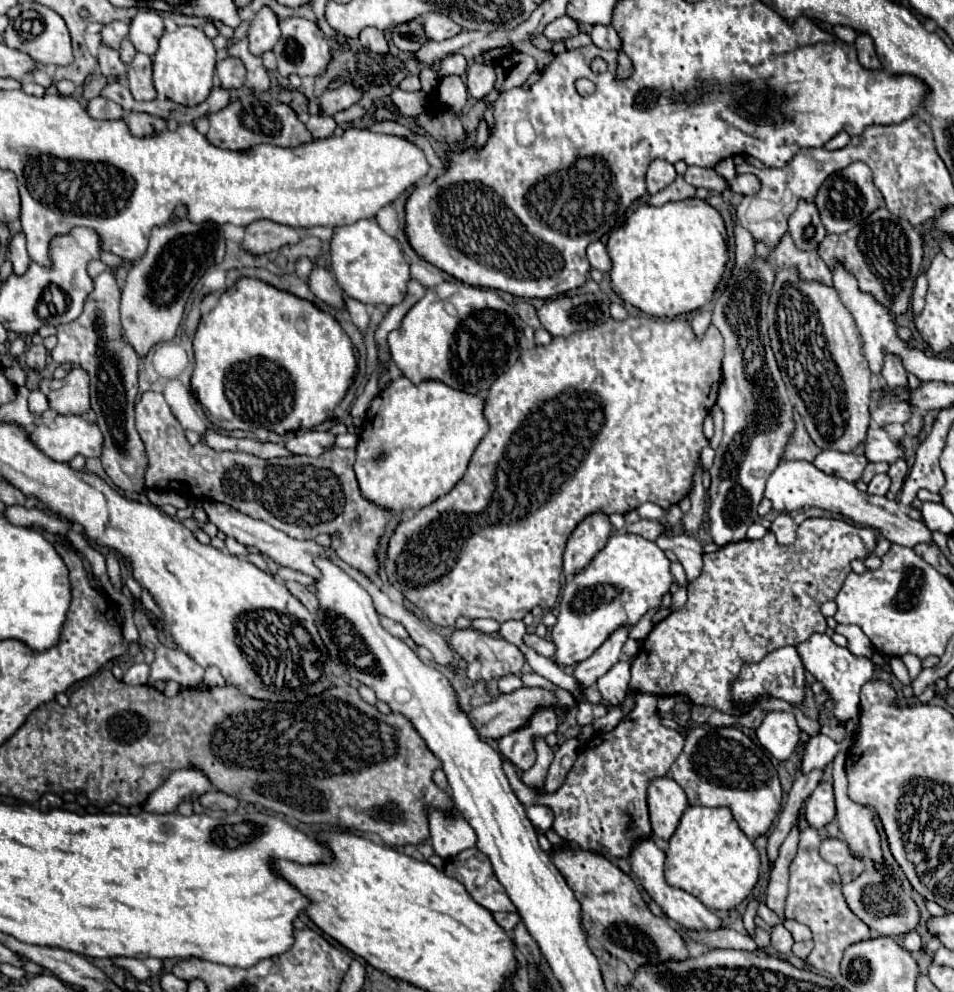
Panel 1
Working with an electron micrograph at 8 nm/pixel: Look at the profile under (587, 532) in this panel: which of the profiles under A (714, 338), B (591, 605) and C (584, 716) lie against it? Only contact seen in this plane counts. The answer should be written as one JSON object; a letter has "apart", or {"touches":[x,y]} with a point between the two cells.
{"A":{"touches":[574,529]},"B":{"touches":[593,555]},"C":"apart"}

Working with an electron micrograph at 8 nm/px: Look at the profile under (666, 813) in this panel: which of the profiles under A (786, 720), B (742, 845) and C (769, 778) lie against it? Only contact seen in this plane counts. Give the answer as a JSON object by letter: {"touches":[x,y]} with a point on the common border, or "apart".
{"A":"apart","B":{"touches":[678,822]},"C":{"touches":[680,786]}}

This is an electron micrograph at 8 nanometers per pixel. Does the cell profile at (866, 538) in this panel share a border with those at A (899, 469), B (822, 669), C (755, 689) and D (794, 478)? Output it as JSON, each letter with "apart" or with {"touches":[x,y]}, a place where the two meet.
{"A":"apart","B":{"touches":[811,636]},"C":{"touches":[752,662]},"D":{"touches":[866,526]}}

